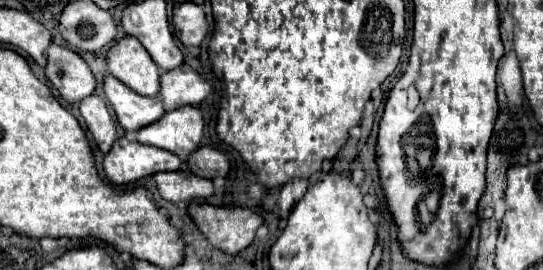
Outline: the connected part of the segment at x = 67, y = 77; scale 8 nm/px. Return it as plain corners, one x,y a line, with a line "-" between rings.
48,48
46,76
50,84
60,92
60,96
68,102
82,102
96,90
96,78
90,66
70,48

